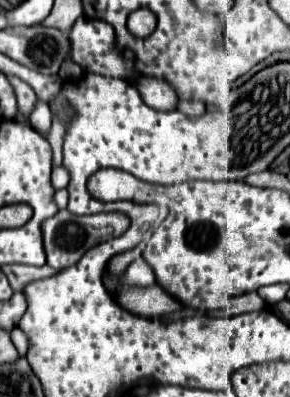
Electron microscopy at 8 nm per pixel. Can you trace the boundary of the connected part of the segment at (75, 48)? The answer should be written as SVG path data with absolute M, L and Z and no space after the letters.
M79 18L69 32L69 40L71 60L83 70L115 78L135 76L133 62L125 60L115 48L115 30L109 22Z

